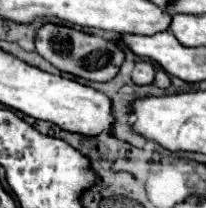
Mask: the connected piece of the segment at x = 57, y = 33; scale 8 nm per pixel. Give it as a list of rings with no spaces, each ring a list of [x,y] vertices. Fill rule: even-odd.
[[[50,21],[42,23],[42,27],[36,33],[34,43],[36,43],[36,51],[46,61],[50,61],[54,67],[58,67],[60,71],[72,73],[74,77],[88,79],[88,81],[110,81],[110,79],[114,79],[124,57],[126,57],[116,41],[96,37],[96,35],[90,35],[90,33],[78,31],[74,27],[50,23]]]

